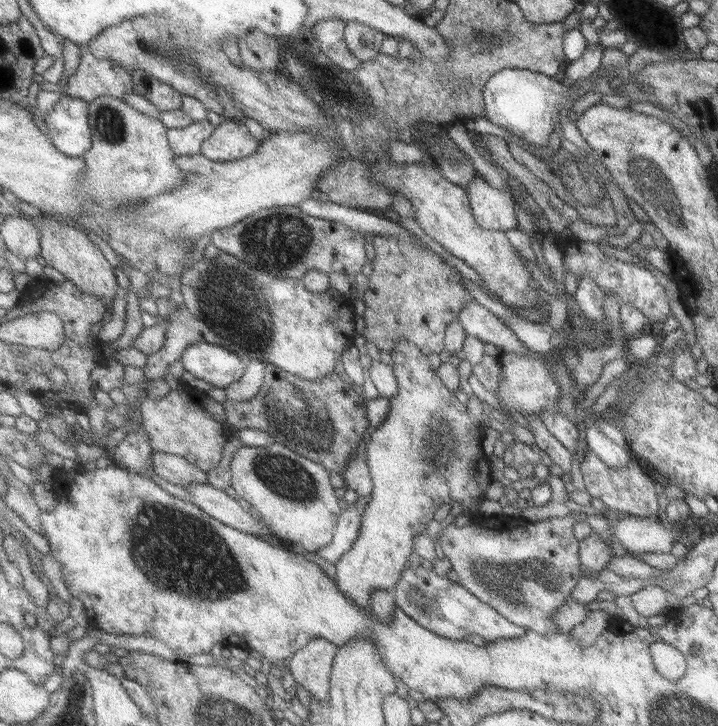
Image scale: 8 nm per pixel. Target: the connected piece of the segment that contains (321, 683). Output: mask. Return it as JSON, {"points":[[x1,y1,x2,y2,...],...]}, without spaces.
{"points":[[313,639,289,660,294,680,317,700,329,700,332,668,338,650,336,643]]}

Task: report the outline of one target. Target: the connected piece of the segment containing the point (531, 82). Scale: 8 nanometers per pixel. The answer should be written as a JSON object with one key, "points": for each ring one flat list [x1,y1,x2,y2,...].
{"points":[[514,68,503,69,492,74,482,88,484,117,491,124,501,126,507,132,511,132,533,146,545,146,549,134,553,131,553,126,559,120,559,112,563,108,571,109,575,100,586,93,575,87,569,89,553,77]]}

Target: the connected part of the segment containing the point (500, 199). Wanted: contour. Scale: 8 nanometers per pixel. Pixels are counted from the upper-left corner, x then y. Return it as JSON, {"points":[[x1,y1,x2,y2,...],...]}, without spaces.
{"points":[[481,177,471,178,464,189,469,210,479,228,503,233,516,229,518,223,513,211,516,199,509,191,497,190]]}

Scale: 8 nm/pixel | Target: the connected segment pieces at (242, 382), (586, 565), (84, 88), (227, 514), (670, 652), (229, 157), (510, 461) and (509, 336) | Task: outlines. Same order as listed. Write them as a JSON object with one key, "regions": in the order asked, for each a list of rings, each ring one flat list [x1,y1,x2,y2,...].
{"regions":[[[261,360,250,361,243,377,224,390,227,400,243,402,255,398,262,390,266,380,265,364]],[[596,532,578,542,577,556,581,564,580,568,589,572,599,572,605,568,613,552,611,546,605,542]],[[79,45,83,56,81,66,69,78,65,94,87,102,101,96,113,96,125,101,125,96,135,92,132,74,117,62,97,58,87,46]],[[209,483,193,484,185,489,191,494,191,502,200,506,202,511,218,522,257,536,275,536,265,523,257,520,254,511,248,512,239,506,237,497,232,498,224,491,213,488]],[[651,642,649,656,655,670,669,681,677,681,686,671,686,661,679,650,665,642]],[[222,120,215,132,203,142,202,153,213,162,231,162,239,158,251,156,260,148,260,143,251,134,249,127,239,121]],[[514,439,505,445,502,461,504,466,516,470,519,480,527,478,527,476,534,476,533,467,536,464,543,464,547,468,552,464,549,456,545,452,541,452,535,444,527,445]],[[474,301,461,308,456,321,460,323,466,336,472,336,485,344,493,344,503,353,529,353,507,325]]]}

